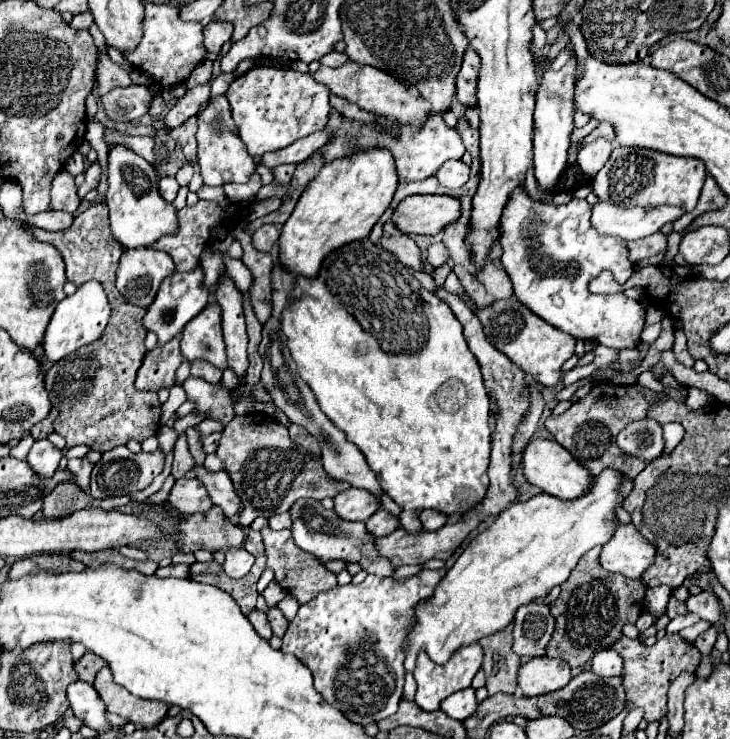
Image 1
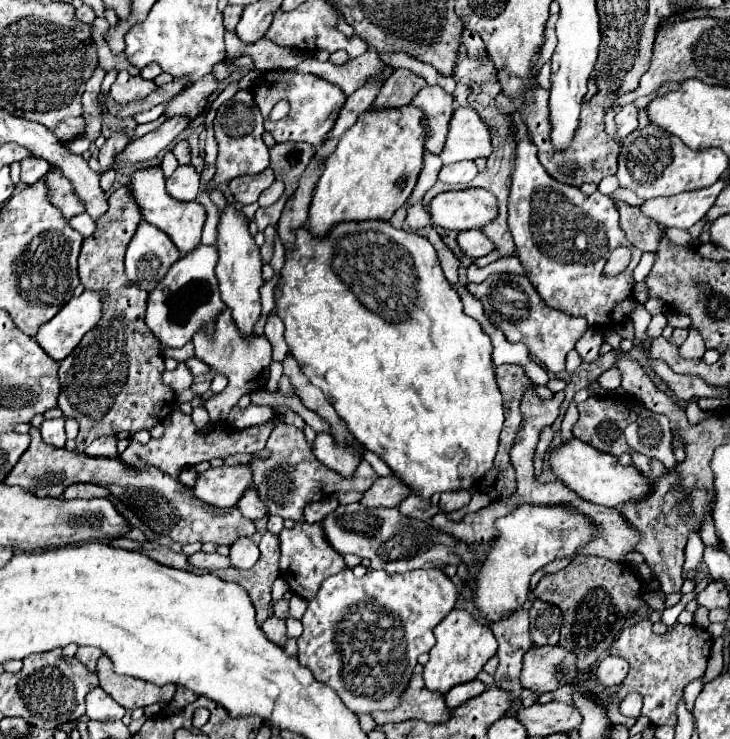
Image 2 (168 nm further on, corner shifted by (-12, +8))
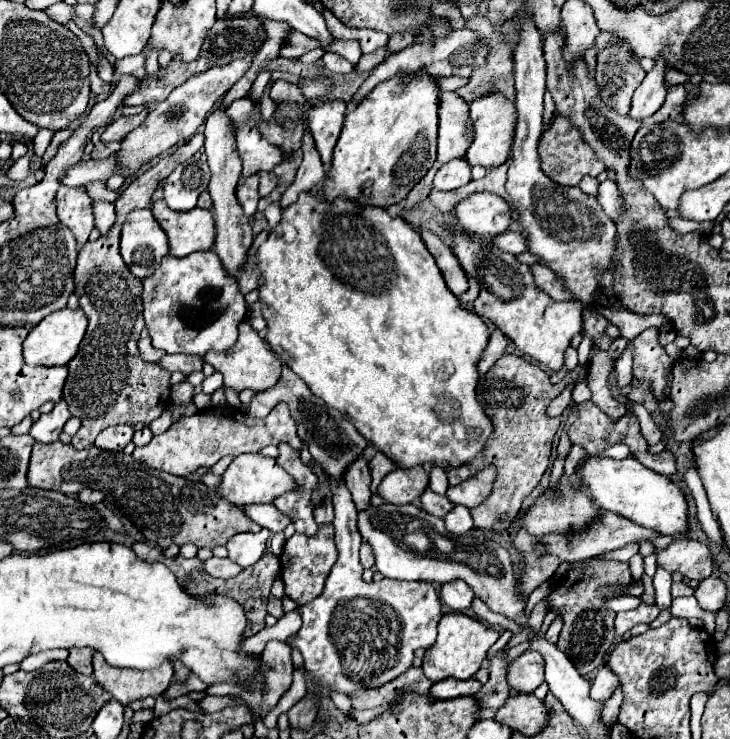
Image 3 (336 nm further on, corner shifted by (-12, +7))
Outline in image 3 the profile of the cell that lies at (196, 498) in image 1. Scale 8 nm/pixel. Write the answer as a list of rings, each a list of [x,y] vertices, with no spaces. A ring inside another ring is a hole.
[[[244,454],[244,456],[236,456],[232,464],[226,468],[220,486],[216,488],[216,494],[230,504],[246,506],[246,504],[272,502],[276,496],[292,488],[294,488],[294,480],[284,472],[284,468],[274,458],[266,458],[260,454]]]

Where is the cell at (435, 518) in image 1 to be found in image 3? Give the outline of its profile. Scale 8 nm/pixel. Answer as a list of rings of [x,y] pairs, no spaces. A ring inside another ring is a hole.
[[[484,468],[484,472],[480,472],[480,476],[466,480],[464,484],[452,486],[446,492],[446,498],[452,504],[462,504],[466,508],[476,508],[480,504],[480,500],[484,500],[484,496],[488,496],[488,488],[492,488],[492,476],[496,472],[492,472],[492,468]]]

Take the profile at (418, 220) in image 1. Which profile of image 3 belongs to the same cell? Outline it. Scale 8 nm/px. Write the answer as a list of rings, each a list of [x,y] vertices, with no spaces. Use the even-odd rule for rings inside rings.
[[[474,192],[454,206],[454,216],[464,232],[496,236],[510,226],[510,208],[504,198],[490,192]]]

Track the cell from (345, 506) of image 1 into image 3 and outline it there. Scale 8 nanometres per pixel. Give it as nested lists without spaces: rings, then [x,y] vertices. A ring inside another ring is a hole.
[[[418,466],[410,470],[396,468],[388,476],[382,478],[378,496],[388,504],[410,504],[420,498],[420,492],[424,492],[428,486],[428,472]]]

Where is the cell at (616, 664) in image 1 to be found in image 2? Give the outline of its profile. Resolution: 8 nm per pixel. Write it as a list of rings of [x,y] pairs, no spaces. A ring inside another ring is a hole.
[[[608,655],[606,659],[600,661],[600,665],[596,667],[596,679],[600,681],[600,685],[604,687],[614,687],[620,685],[624,681],[628,673],[628,661],[622,657],[612,657]]]

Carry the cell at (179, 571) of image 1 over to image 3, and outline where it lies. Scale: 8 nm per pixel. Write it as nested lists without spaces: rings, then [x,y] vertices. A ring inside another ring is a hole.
[[[216,556],[204,560],[204,570],[214,578],[224,578],[224,580],[234,578],[242,572],[242,568],[234,564],[230,558],[216,558]]]

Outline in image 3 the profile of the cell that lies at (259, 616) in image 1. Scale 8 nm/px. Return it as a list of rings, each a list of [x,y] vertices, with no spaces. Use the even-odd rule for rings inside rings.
[[[270,640],[262,652],[262,662],[264,666],[270,666],[266,670],[266,690],[262,694],[262,716],[276,706],[280,696],[290,688],[292,684],[292,656],[290,656],[290,646],[280,640]]]

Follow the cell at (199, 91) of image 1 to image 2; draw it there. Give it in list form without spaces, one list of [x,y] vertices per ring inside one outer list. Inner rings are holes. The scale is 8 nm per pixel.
[[[172,117],[168,121],[164,121],[156,131],[146,133],[144,137],[128,143],[128,147],[116,155],[116,163],[112,165],[114,171],[134,165],[138,161],[146,161],[146,159],[154,159],[160,151],[164,151],[184,129],[188,127],[188,121],[182,117]]]

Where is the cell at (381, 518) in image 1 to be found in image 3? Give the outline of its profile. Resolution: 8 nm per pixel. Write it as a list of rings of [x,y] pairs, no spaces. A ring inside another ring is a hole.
[[[430,488],[424,490],[424,494],[420,496],[420,502],[422,502],[424,512],[428,512],[432,516],[438,516],[438,518],[444,518],[454,508],[454,504],[446,496],[434,494]]]

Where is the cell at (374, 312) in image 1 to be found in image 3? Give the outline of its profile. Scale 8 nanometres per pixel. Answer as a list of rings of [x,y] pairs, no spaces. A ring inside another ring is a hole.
[[[310,192],[300,194],[294,204],[290,204],[282,212],[282,222],[270,230],[268,240],[258,248],[256,252],[258,266],[260,266],[260,302],[262,302],[262,314],[268,322],[266,328],[266,342],[272,346],[272,350],[278,350],[280,358],[308,384],[308,388],[322,398],[330,408],[340,410],[344,416],[352,418],[352,424],[356,430],[372,442],[380,452],[384,452],[388,458],[396,462],[398,468],[416,468],[416,466],[450,466],[458,468],[474,460],[484,448],[486,442],[494,430],[494,422],[490,416],[486,416],[484,408],[476,400],[476,386],[478,386],[478,362],[482,360],[482,354],[490,340],[490,330],[484,324],[484,320],[478,314],[472,314],[470,310],[462,308],[458,298],[448,292],[448,286],[444,284],[444,278],[440,276],[440,270],[428,252],[424,240],[418,232],[414,232],[402,218],[392,218],[384,208],[368,206],[360,208],[354,202],[348,202],[344,198],[336,198],[334,202],[324,202],[322,196],[314,196]]]

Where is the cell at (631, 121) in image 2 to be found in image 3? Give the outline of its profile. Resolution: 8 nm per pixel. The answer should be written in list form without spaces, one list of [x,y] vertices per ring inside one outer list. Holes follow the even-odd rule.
[[[656,60],[654,70],[646,74],[644,82],[636,88],[636,92],[632,96],[632,108],[628,112],[628,116],[632,120],[642,122],[662,106],[662,102],[666,98],[664,72],[666,72],[666,64],[662,60]]]

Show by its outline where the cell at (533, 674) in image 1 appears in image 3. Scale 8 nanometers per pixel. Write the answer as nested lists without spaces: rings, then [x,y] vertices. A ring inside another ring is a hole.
[[[528,650],[508,666],[508,684],[516,692],[534,692],[544,682],[544,656]]]

